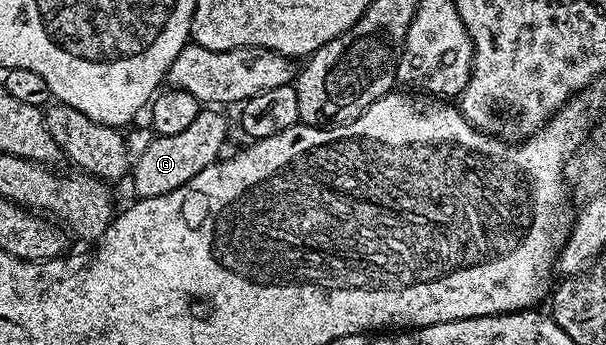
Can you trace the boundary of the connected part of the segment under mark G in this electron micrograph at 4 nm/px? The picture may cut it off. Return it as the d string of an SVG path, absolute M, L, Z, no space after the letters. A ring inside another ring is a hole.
M215 107L200 108L197 119L185 127L185 131L177 135L155 135L149 147L141 151L139 156L134 158L129 169L129 182L135 188L134 196L156 197L157 195L169 195L169 191L177 191L193 175L201 175L205 167L220 160L219 148L227 141L227 121L222 117L220 110Z

